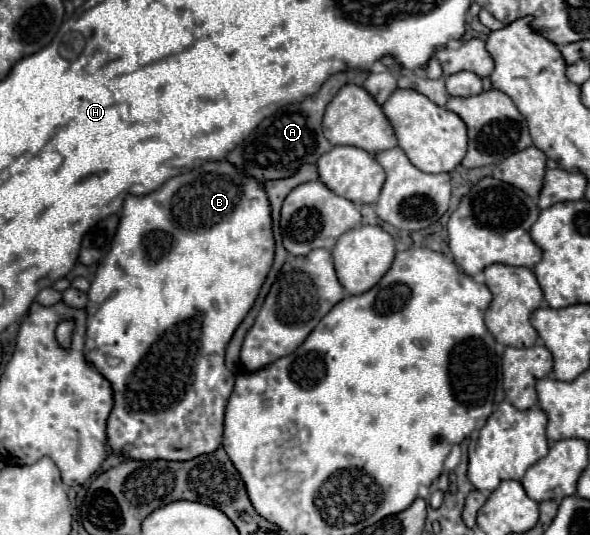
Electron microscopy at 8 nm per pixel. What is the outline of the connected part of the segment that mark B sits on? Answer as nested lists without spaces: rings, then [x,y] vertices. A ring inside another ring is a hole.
[[[227,161],[197,163],[193,171],[171,177],[165,185],[161,185],[157,191],[149,195],[143,195],[143,197],[129,195],[123,203],[121,221],[119,221],[119,227],[117,227],[117,233],[115,233],[115,239],[109,251],[111,253],[97,267],[95,279],[87,293],[89,303],[87,303],[87,335],[85,335],[85,359],[113,387],[113,409],[107,419],[109,449],[113,453],[119,453],[127,459],[137,459],[137,461],[153,461],[153,459],[189,461],[189,459],[195,459],[197,455],[217,451],[217,447],[221,447],[221,437],[223,437],[225,405],[235,385],[235,375],[225,367],[225,347],[231,341],[239,323],[245,319],[245,315],[253,307],[259,295],[259,289],[273,265],[275,241],[273,241],[273,231],[271,231],[271,207],[269,207],[263,187],[255,179],[245,177],[239,169],[235,169]],[[123,251],[141,251],[141,253],[137,257],[123,261]]]

